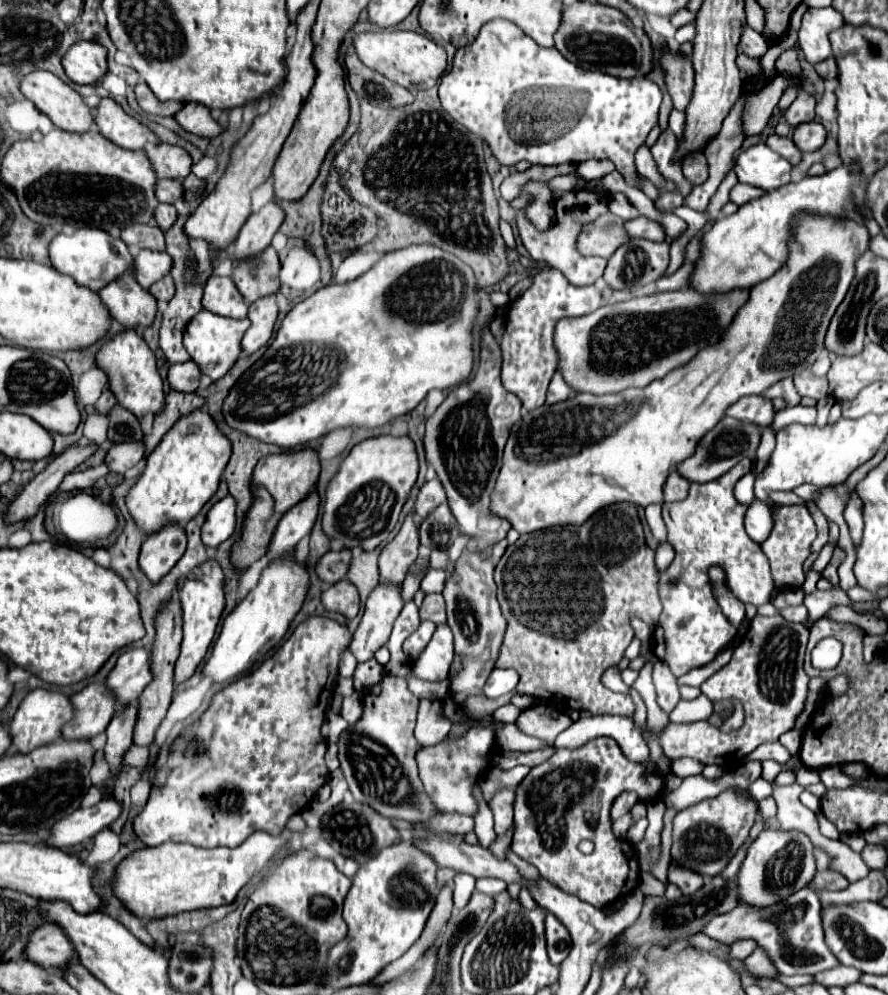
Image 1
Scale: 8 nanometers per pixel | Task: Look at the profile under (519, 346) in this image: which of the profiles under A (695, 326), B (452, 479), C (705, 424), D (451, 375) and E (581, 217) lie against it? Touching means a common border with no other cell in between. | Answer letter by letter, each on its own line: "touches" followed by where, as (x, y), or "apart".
A: touches (554, 329)
B: touches (502, 381)
C: touches (534, 408)
D: apart
E: touches (568, 280)

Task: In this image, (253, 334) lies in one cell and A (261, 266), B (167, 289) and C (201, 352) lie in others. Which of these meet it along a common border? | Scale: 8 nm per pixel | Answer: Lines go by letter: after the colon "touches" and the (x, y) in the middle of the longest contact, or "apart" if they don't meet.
A: touches (263, 297)
B: apart
C: touches (243, 336)

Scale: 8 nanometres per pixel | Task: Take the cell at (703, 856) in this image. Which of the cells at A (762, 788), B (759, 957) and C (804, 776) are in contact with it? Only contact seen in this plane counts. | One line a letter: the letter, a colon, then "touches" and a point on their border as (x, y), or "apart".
A: touches (753, 798)
B: apart
C: apart

